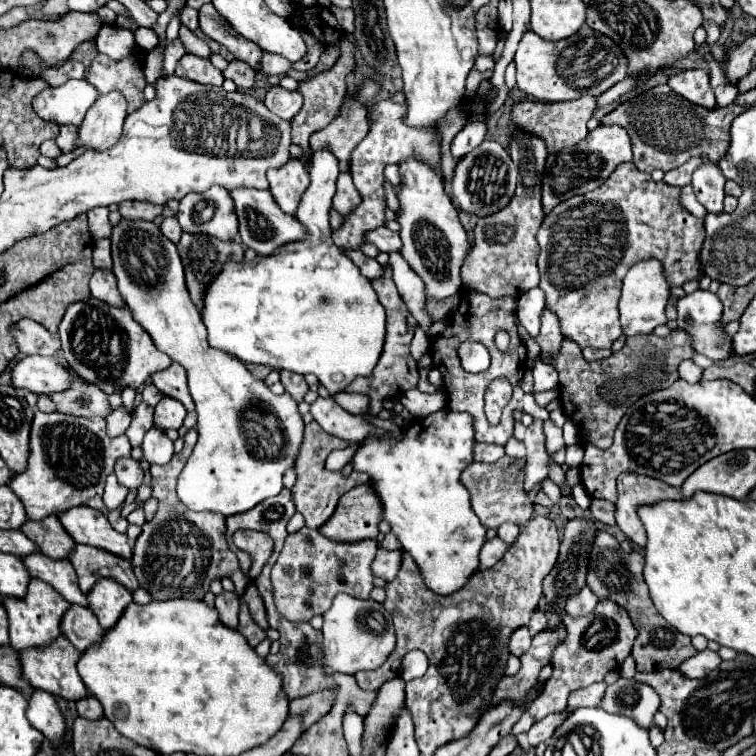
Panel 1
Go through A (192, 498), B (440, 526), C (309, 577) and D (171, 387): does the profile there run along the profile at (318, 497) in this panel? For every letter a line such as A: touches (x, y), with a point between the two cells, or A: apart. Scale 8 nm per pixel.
A: touches (300, 445)
B: touches (363, 472)
C: touches (312, 528)
D: apart

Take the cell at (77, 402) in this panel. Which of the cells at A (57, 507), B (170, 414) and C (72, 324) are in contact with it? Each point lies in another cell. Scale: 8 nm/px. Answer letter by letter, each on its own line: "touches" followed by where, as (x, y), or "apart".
A: touches (80, 416)
B: apart
C: touches (90, 383)

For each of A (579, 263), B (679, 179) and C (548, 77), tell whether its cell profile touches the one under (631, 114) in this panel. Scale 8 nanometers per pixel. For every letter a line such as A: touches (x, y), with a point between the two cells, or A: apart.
A: touches (639, 168)
B: touches (683, 162)
C: apart

